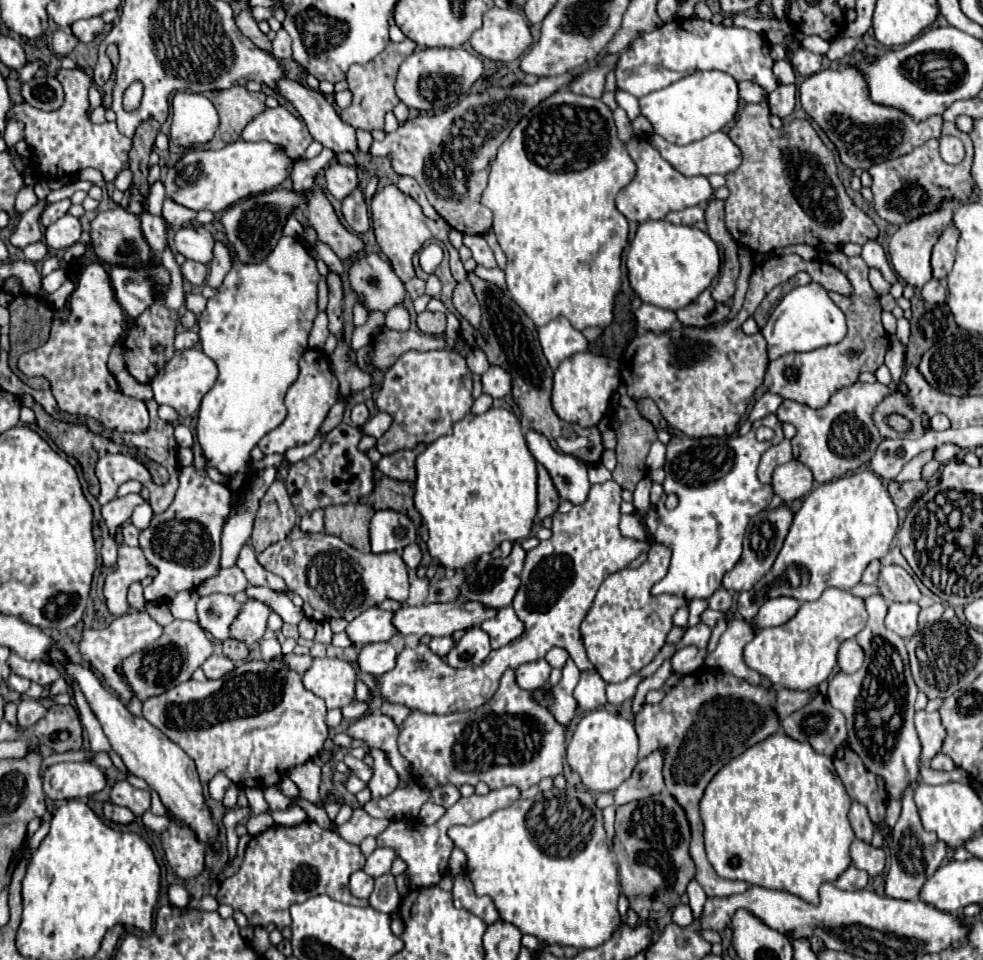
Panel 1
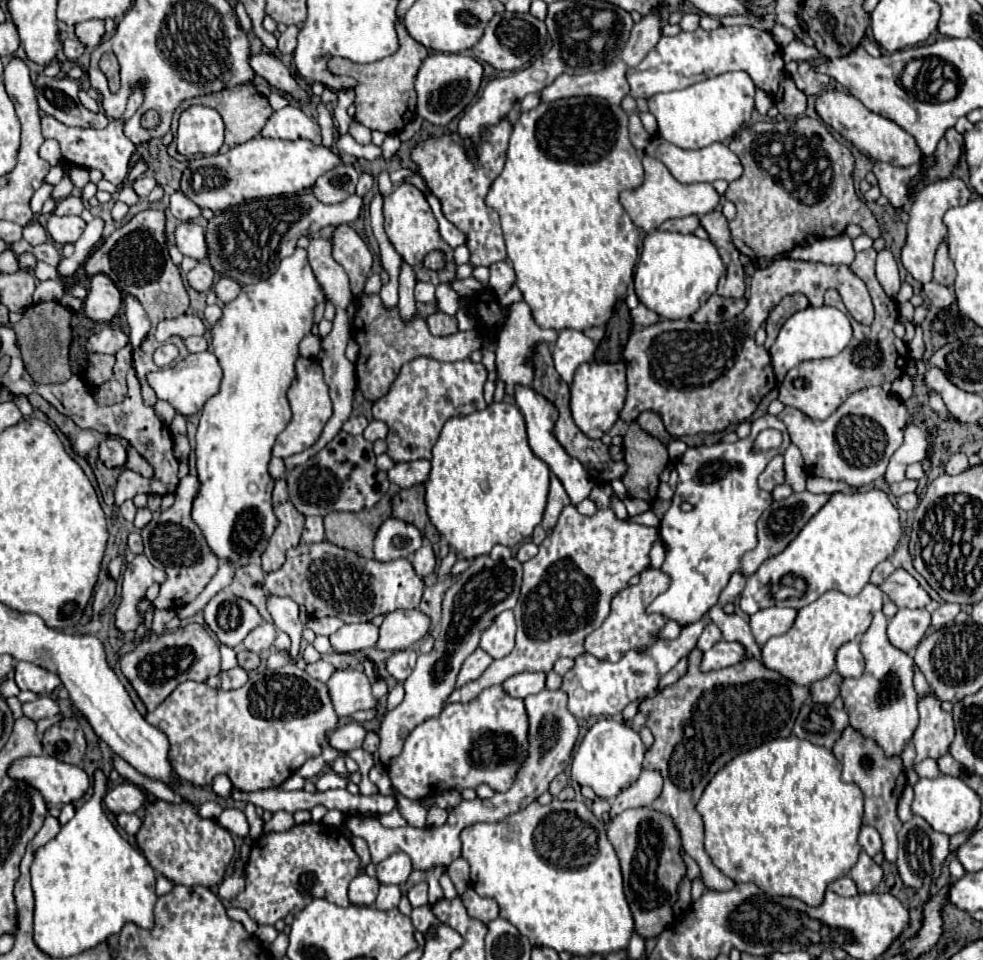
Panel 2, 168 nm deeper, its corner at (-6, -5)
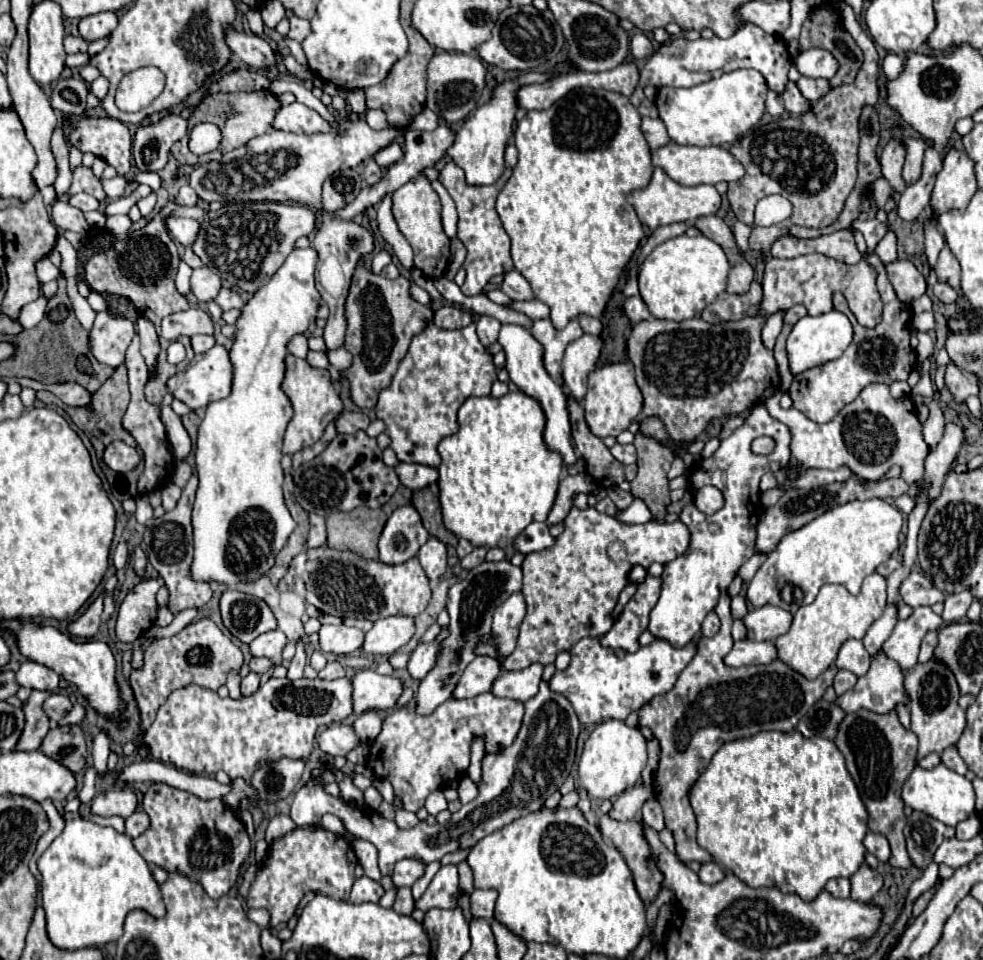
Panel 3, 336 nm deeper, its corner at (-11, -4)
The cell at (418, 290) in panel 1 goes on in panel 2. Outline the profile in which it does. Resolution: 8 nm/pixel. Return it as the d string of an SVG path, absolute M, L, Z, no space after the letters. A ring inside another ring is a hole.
M418 283L416 289L414 289L414 295L416 295L416 301L422 301L422 303L432 303L434 301L434 285L432 283Z

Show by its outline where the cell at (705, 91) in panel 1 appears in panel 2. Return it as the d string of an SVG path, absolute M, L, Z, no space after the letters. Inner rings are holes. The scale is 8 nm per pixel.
M734 71L704 79L680 91L658 93L648 99L650 113L658 121L658 135L682 149L702 149L734 137L754 109L754 83L748 73Z

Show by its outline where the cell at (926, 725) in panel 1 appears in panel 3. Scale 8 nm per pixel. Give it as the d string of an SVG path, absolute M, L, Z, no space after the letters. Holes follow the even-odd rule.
M931 658L925 664L915 664L911 672L905 672L903 684L909 696L911 732L919 738L919 758L931 752L941 754L947 746L957 744L967 722L965 722L965 710L959 706L961 694L953 672L937 658Z

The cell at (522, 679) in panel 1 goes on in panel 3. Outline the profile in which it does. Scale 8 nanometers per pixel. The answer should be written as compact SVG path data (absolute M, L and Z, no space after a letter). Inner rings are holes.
M531 664L523 670L501 670L501 674L493 682L491 694L527 702L539 690L541 674L543 674L541 664Z

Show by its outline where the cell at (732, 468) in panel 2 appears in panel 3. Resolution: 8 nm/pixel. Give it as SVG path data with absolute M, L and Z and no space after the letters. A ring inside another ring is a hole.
M757 404L745 418L743 426L725 438L711 458L701 460L695 466L691 474L691 492L697 492L703 484L713 484L723 492L725 506L713 516L695 510L693 504L683 508L679 520L691 530L691 544L687 552L669 562L661 574L661 596L657 606L651 610L649 622L649 632L657 640L667 640L673 648L683 648L699 636L701 622L715 608L719 592L731 584L741 564L753 556L761 510L759 480L765 472L785 468L789 460L789 442L791 436L787 426L771 418L763 404ZM759 436L771 436L775 440L775 450L771 454L753 454L751 442ZM713 522L721 526L721 532L709 530L709 524Z

